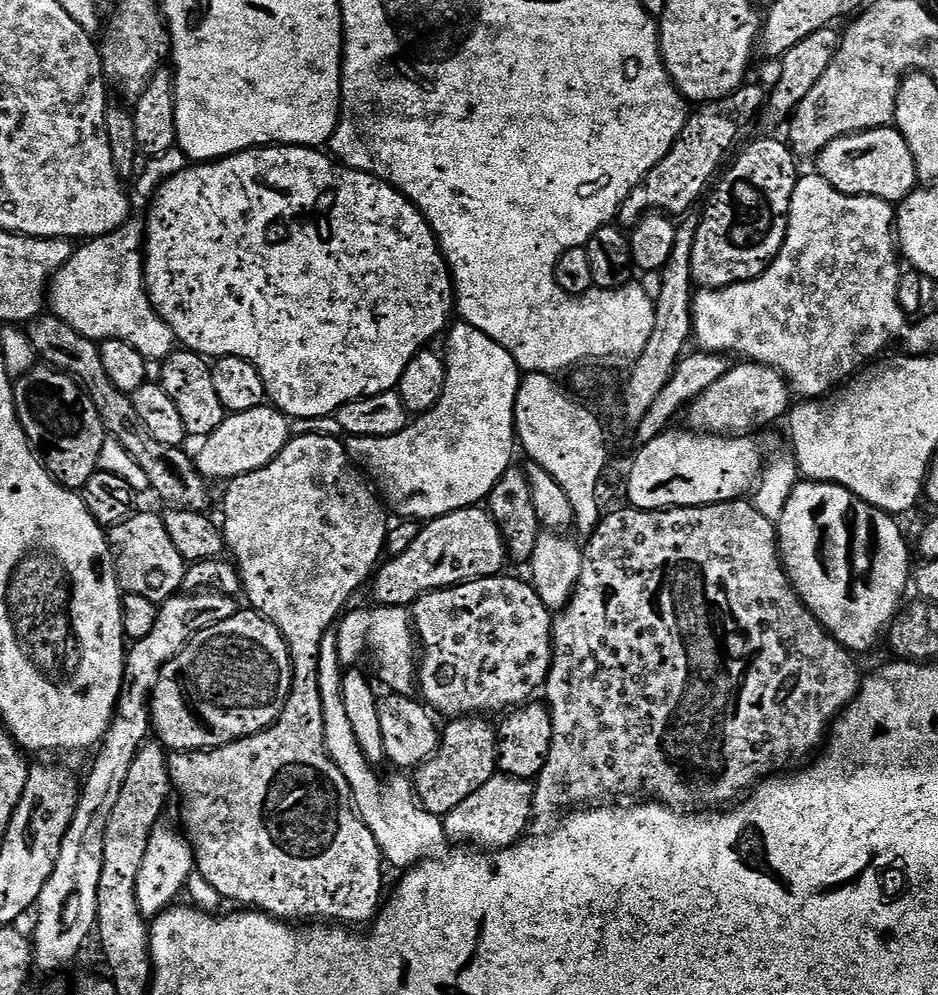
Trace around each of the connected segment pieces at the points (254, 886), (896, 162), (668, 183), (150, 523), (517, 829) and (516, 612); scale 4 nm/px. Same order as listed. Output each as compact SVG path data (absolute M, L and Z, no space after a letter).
M318 434L292 436L288 445L269 464L262 466L256 472L234 477L233 480L227 481L225 488L228 489L224 492L222 531L227 551L239 571L243 595L248 595L248 600L252 603L249 605L260 615L265 616L288 643L288 653L292 659L292 689L283 714L277 718L272 727L265 728L263 732L255 732L252 736L235 740L232 744L224 744L221 748L169 755L168 773L172 779L173 789L178 796L180 792L181 798L184 799L183 831L186 833L188 843L192 845L194 868L198 876L201 876L218 895L233 900L236 903L233 905L266 912L269 916L285 922L304 922L309 918L319 918L324 922L339 922L344 926L364 926L375 920L376 913L382 907L382 897L385 895L383 868L386 868L386 861L374 834L370 834L370 826L366 826L366 822L356 810L356 804L352 801L350 782L346 782L346 774L338 770L338 766L332 761L332 755L328 753L322 693L319 689L319 650L322 649L323 636L341 619L342 613L348 608L350 596L369 583L370 577L381 563L388 542L389 513L381 497L373 491L369 481L362 475L361 469L352 463L347 447L340 440Z
M894 126L871 128L852 136L834 138L834 142L826 145L815 157L814 164L815 171L823 180L847 196L873 196L896 206L918 187L914 154L910 154L906 138Z
M748 82L726 98L699 105L689 115L686 126L682 134L678 134L670 154L666 154L666 158L662 158L662 162L658 162L658 166L654 166L654 170L650 170L650 174L646 174L642 182L634 186L634 190L630 190L626 202L622 202L618 217L619 227L632 230L649 213L663 213L672 218L691 213L696 208L696 199L703 194L704 187L717 179L721 171L720 163L729 159L728 151L735 146L736 139L751 124L753 126L759 117L765 97L764 88L755 88L752 82Z
M139 511L109 529L109 544L116 557L116 572L123 593L142 594L157 604L181 591L188 567L167 533L163 517L157 513Z
M497 772L481 789L456 806L443 817L444 832L449 841L456 844L469 844L486 850L508 848L521 839L521 836L535 813L536 786L533 781L516 779Z
M508 575L439 588L411 605L414 635L422 649L418 656L418 696L433 713L441 712L444 718L488 714L484 712L504 714L529 703L535 697L532 695L543 689L552 668L554 616L527 579L515 580Z

